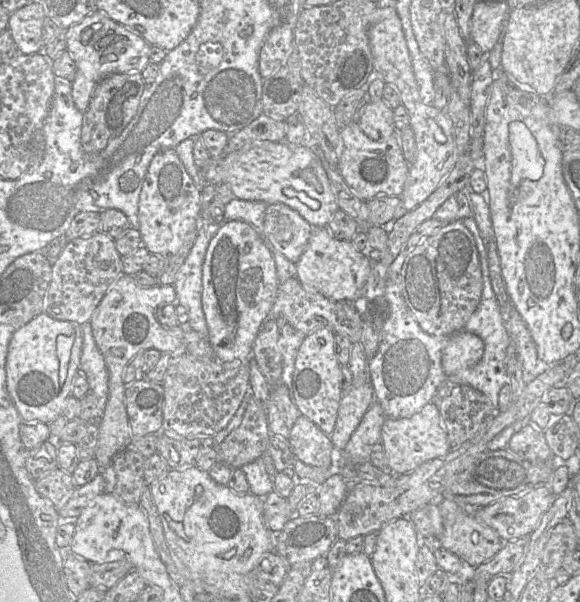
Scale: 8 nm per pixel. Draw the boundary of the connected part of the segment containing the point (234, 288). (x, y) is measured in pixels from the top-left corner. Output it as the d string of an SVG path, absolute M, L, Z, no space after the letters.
M233 220L211 239L202 268L202 308L208 325L207 340L221 362L252 359L253 344L271 315L279 280L273 256L252 226Z

